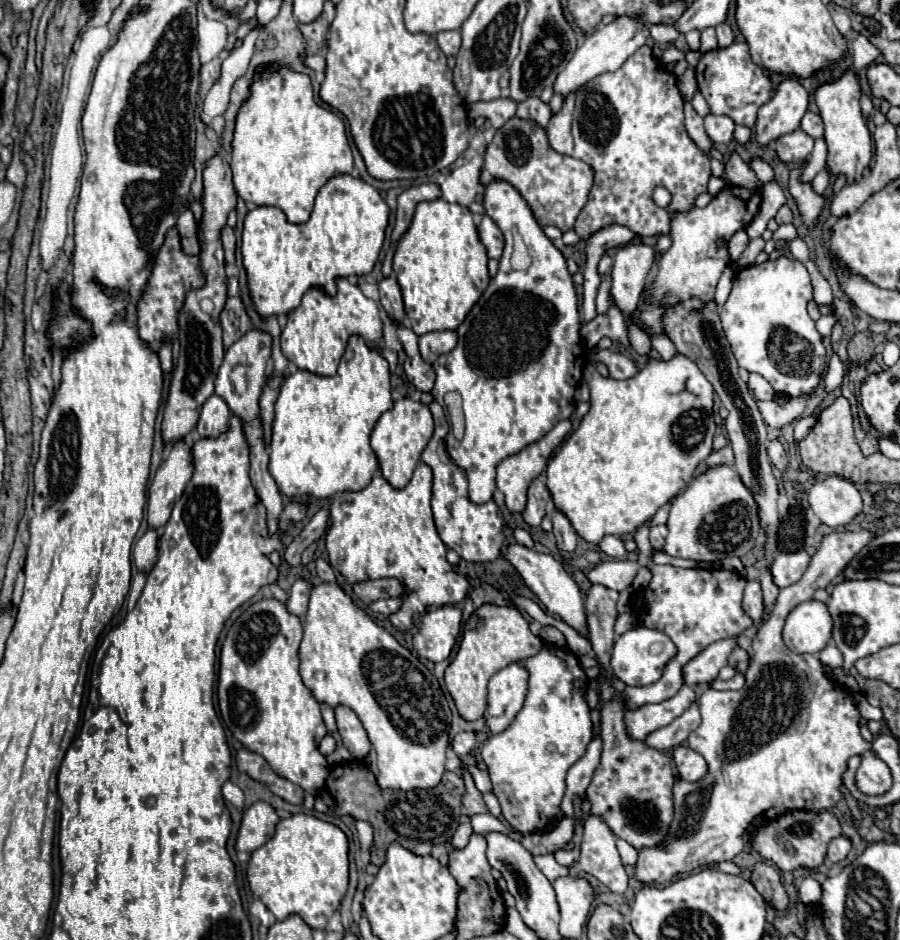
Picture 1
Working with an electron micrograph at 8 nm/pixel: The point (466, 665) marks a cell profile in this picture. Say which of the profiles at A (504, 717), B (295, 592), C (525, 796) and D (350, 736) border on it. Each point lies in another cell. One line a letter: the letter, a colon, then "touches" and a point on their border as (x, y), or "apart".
A: touches (488, 683)
B: apart
C: touches (535, 654)
D: apart

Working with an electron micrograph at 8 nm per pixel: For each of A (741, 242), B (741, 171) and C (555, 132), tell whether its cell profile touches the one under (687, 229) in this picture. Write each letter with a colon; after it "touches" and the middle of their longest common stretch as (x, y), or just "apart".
A: touches (727, 244)
B: touches (744, 186)
C: touches (672, 213)

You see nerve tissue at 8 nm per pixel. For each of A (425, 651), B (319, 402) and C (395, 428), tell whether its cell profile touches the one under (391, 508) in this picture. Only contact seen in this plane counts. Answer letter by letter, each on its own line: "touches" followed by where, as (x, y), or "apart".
A: touches (438, 606)
B: touches (355, 491)
C: touches (405, 484)

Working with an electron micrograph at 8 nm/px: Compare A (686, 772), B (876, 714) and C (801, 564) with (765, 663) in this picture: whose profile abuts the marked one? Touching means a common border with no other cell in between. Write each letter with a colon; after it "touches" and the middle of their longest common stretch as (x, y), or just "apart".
A: touches (705, 761)
B: touches (856, 705)
C: touches (802, 575)

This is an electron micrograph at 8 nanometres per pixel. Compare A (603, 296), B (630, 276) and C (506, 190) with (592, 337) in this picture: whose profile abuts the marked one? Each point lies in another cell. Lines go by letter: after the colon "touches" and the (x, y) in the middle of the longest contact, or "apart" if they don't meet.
A: touches (605, 312)
B: touches (620, 310)
C: touches (580, 338)

